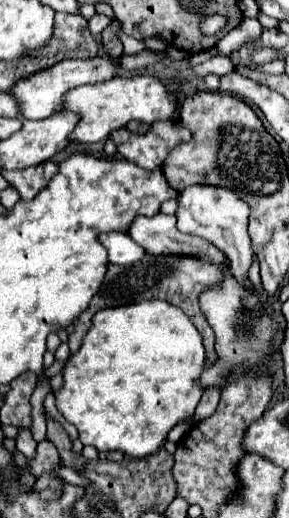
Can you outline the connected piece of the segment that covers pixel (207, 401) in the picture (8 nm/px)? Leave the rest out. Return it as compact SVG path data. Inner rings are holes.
M209 386L205 390L205 394L203 394L203 398L201 398L201 402L199 402L197 410L195 410L195 416L191 420L191 426L203 422L205 418L209 418L215 412L217 402L219 402L219 392L221 392L221 388L217 388L217 386Z

